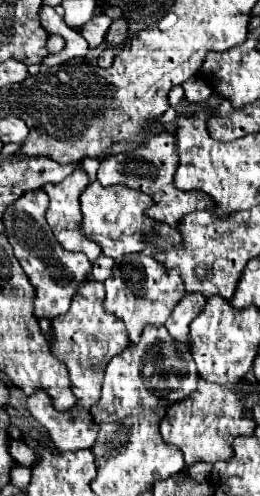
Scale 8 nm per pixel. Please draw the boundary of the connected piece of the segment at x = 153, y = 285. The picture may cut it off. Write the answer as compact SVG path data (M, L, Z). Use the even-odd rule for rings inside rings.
M139 254L137 258L119 264L113 274L115 276L105 282L107 298L103 304L105 310L111 310L115 318L119 318L125 324L131 342L139 342L145 326L149 324L163 326L165 320L171 316L173 308L177 306L177 302L185 296L177 270L167 272L163 264L159 264L149 254Z

